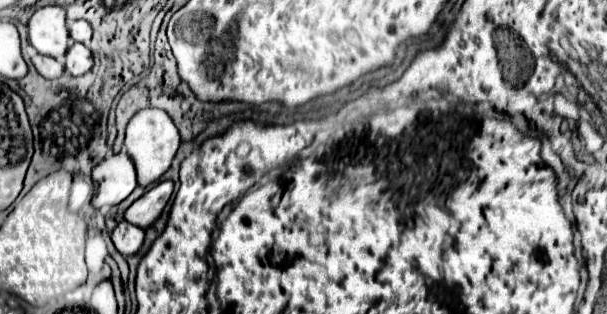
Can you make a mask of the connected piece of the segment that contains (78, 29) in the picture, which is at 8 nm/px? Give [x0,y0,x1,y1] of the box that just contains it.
[70,20,92,44]

